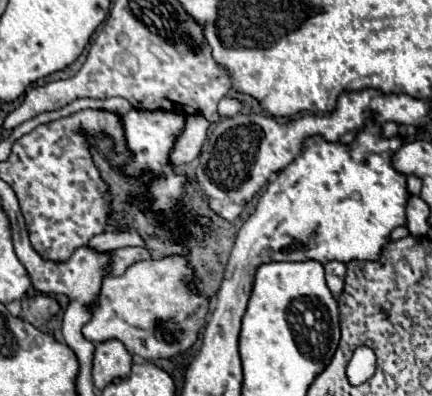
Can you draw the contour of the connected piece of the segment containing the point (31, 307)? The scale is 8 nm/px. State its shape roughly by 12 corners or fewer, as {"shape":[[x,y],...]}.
{"shape":[[36,294],[22,300],[20,318],[44,324],[60,310],[50,296]]}

